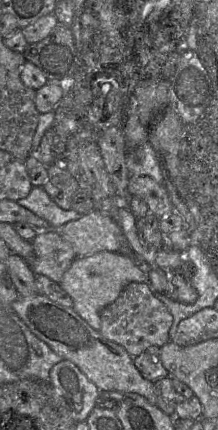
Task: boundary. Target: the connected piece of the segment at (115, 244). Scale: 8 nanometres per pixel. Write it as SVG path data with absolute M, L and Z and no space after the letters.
M98 210L65 224L60 233L69 242L77 257L99 252L122 253L124 236L113 218Z

